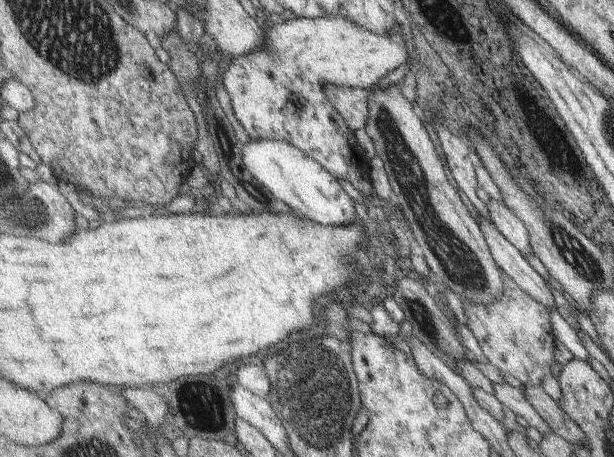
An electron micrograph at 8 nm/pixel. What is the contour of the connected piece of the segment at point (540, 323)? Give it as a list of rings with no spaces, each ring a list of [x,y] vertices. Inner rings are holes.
[[[505,270],[503,274],[507,278],[507,290],[503,292],[503,298],[495,300],[493,304],[461,299],[468,317],[467,326],[477,336],[482,351],[492,364],[526,386],[543,386],[543,379],[551,374],[555,362],[555,337],[550,312],[539,300],[523,290]]]

